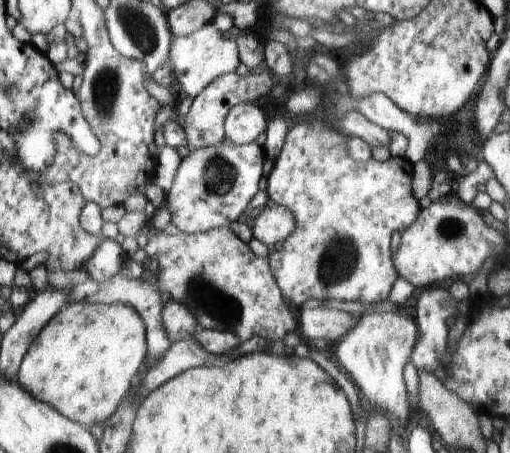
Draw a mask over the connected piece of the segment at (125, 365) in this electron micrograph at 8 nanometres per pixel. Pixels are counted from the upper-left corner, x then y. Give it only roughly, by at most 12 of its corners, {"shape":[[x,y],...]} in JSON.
{"shape":[[67,303],[17,380],[103,427],[146,355],[133,306]]}

